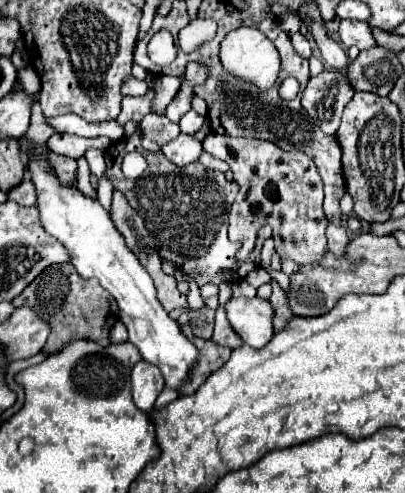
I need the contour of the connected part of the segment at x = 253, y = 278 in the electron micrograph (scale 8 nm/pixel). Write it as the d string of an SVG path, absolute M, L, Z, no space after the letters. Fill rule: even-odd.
M260 267L251 271L245 277L245 280L257 289L263 284L270 283L271 278L270 275L263 268Z

